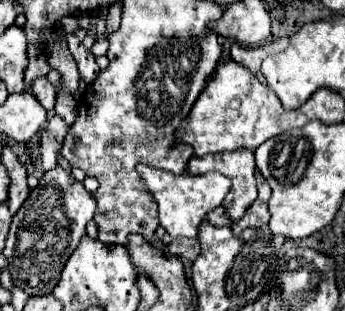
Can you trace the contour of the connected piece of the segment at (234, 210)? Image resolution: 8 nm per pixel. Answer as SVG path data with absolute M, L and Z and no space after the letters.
M251 150L229 152L229 154L215 154L215 156L193 156L189 160L187 172L189 174L205 174L205 172L221 172L231 180L231 189L222 205L226 208L225 214L231 222L241 220L247 208L257 198L255 186L255 156Z

